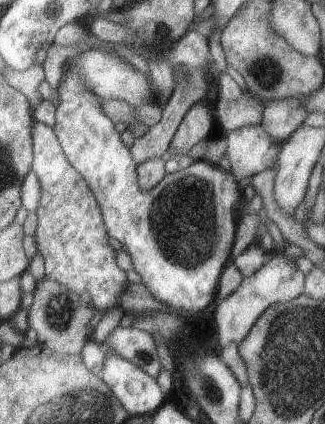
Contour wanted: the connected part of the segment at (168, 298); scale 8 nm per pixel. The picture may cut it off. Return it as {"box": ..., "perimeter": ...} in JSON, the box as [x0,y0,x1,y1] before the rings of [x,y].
{"box":[55,62,242,314],"perimeter":[[[65,62],[58,87],[58,106],[55,111],[56,136],[62,145],[68,162],[86,179],[102,212],[102,220],[110,237],[116,238],[131,256],[133,269],[140,274],[142,284],[150,294],[168,306],[172,314],[178,310],[192,312],[204,310],[217,299],[217,288],[224,267],[231,258],[231,250],[236,236],[238,220],[234,212],[234,202],[242,194],[238,192],[237,180],[232,170],[206,161],[193,164],[174,173],[165,173],[164,178],[152,190],[142,190],[138,186],[137,164],[132,158],[114,122],[102,108],[98,94],[86,86],[82,76]]]}

